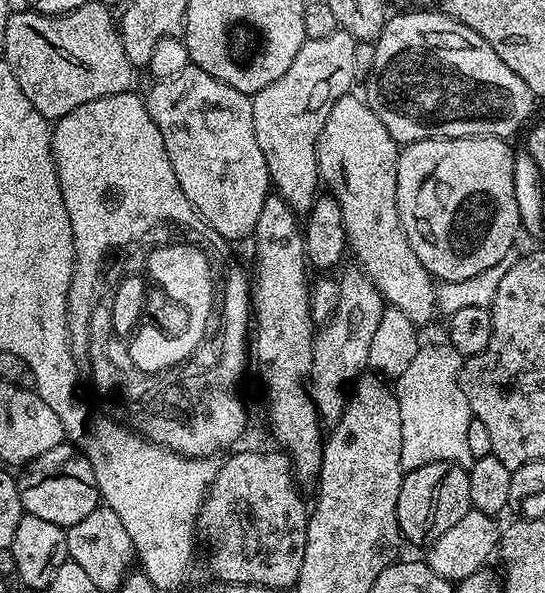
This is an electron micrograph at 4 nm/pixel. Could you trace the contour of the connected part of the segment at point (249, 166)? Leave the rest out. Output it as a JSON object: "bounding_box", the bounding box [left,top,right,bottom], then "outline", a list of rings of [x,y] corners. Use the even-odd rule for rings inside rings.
{"bounding_box":[144,66,271,241],"outline":[[[184,66],[174,75],[159,80],[150,89],[149,95],[144,96],[145,108],[151,113],[151,121],[155,121],[163,137],[163,145],[167,149],[171,169],[175,169],[179,189],[183,189],[187,201],[191,201],[210,231],[222,235],[226,241],[248,240],[255,229],[255,221],[259,221],[263,201],[271,193],[267,161],[263,157],[263,149],[259,149],[259,141],[255,141],[252,98],[239,89],[231,89],[231,85],[211,77],[211,73],[203,69]]]}

